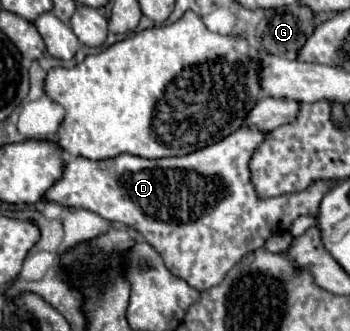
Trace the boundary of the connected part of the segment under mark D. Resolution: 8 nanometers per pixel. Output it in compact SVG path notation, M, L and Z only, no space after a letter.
M244 126L224 140L186 156L158 160L120 154L96 162L78 156L64 164L62 176L44 198L60 206L84 208L110 222L136 228L160 252L172 274L184 278L198 290L206 290L208 286L220 284L246 252L258 250L268 236L282 232L284 220L288 230L294 218L302 214L316 216L324 192L334 184L314 182L300 194L258 200L250 184L248 158L264 136Z

